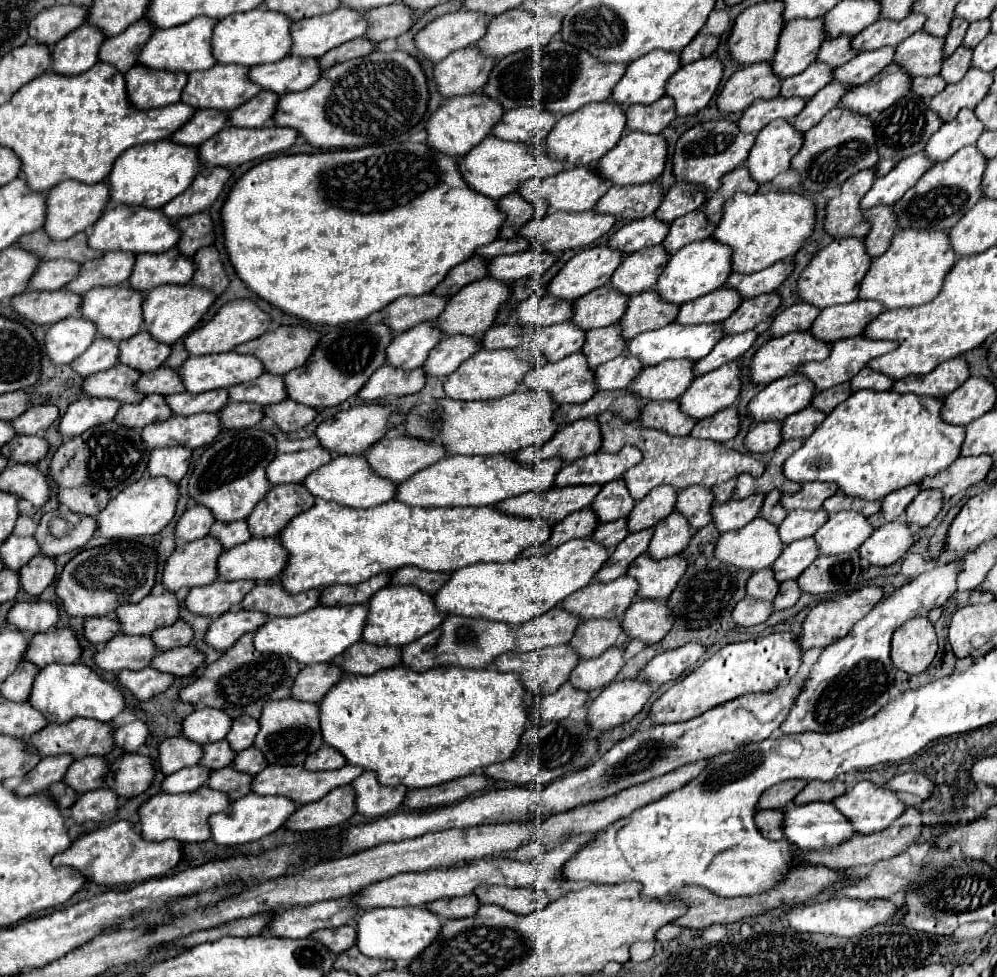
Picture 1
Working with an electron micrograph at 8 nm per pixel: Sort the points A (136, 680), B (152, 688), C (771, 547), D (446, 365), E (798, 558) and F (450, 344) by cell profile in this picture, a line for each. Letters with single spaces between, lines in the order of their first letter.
A B
C
D F
E

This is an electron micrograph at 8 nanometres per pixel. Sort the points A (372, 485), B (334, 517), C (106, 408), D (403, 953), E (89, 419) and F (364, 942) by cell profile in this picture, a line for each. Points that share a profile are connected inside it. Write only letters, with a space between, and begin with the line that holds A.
A
B
C E
D F

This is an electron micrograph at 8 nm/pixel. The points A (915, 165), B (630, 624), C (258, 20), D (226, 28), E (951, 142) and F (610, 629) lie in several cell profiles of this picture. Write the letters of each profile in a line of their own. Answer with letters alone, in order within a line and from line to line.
A
B
C D
E
F

